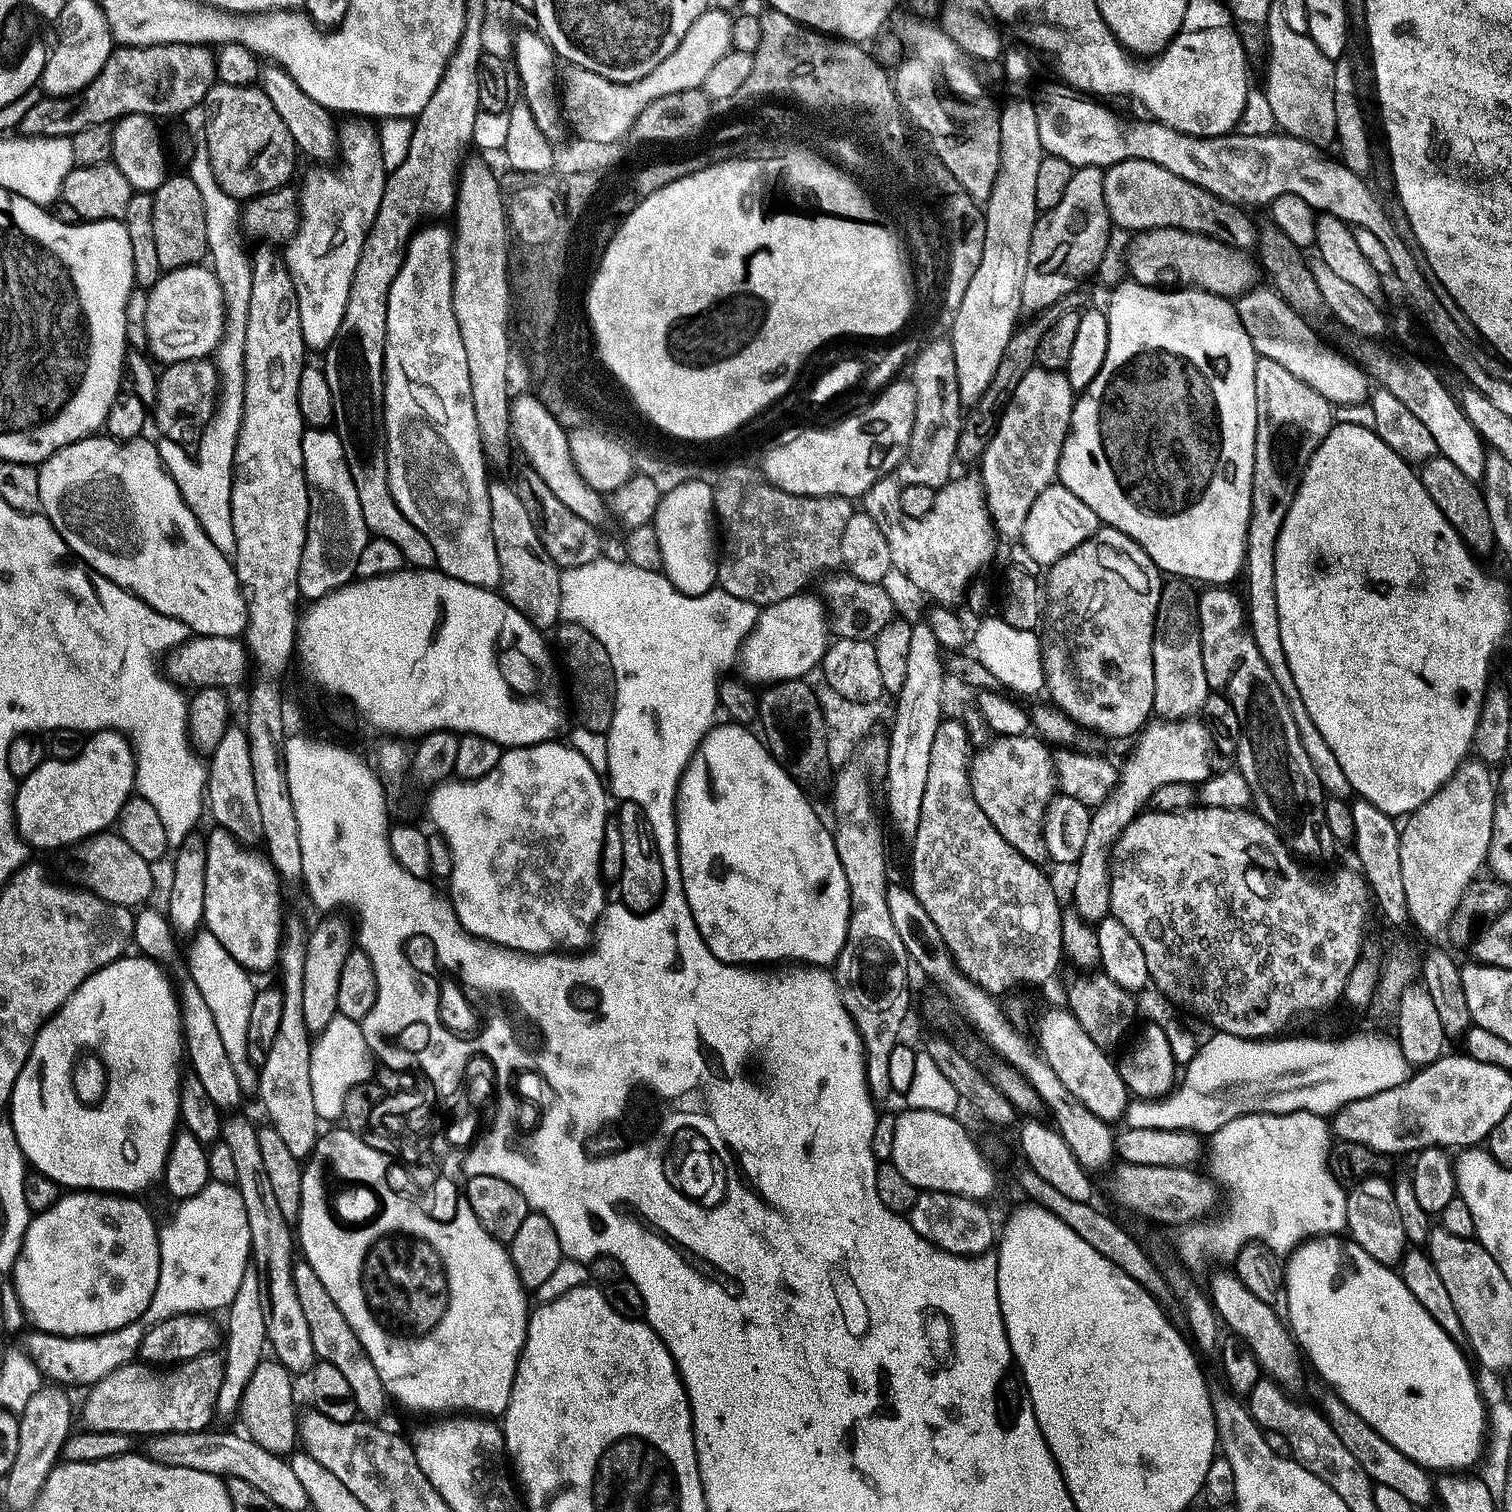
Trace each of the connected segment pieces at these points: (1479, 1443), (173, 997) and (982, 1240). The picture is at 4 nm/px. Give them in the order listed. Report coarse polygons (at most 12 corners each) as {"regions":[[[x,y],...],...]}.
{"regions":[[[1351,1238],[1287,1258],[1307,1363],[1433,1474],[1481,1463],[1465,1349]],[[143,954],[40,1031],[11,1135],[64,1190],[163,1181],[180,996]],[[920,1192],[913,1233],[955,1256],[986,1256],[998,1224],[985,1205]]]}

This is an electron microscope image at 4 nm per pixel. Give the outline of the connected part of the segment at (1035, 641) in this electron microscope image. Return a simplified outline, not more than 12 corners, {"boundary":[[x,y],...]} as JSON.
{"boundary":[[999,618],[974,632],[979,667],[1020,696],[1045,691],[1042,640]]}

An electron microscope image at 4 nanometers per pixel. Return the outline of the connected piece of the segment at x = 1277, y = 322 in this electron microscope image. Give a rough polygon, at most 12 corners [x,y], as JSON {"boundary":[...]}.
{"boundary":[[1257,286],[1236,312],[1259,359],[1278,362],[1336,408],[1374,384],[1323,344],[1278,292]]}

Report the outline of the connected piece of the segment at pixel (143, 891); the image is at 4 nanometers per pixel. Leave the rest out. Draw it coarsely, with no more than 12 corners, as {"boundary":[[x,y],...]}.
{"boundary":[[118,834],[75,849],[87,891],[119,908],[153,902],[156,871]]}

